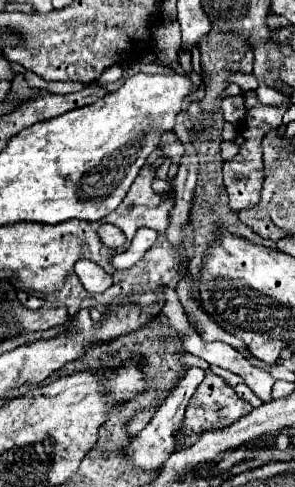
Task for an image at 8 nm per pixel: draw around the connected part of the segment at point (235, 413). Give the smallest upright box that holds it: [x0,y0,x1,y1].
[176,369,252,449]

